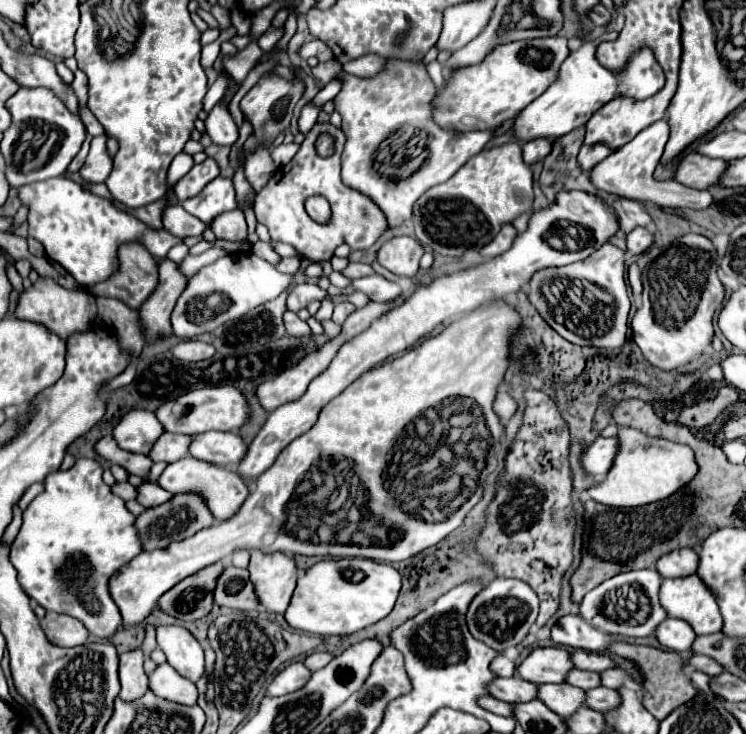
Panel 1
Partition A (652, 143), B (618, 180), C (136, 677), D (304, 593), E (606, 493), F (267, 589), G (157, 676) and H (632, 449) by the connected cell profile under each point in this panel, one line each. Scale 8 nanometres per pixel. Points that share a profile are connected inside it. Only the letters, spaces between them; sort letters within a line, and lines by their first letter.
A B
C
D
E H
F
G

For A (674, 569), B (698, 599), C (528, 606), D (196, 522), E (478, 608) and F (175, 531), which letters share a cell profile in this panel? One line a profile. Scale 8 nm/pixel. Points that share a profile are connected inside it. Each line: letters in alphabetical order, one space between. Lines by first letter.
A
B
C E
D F

